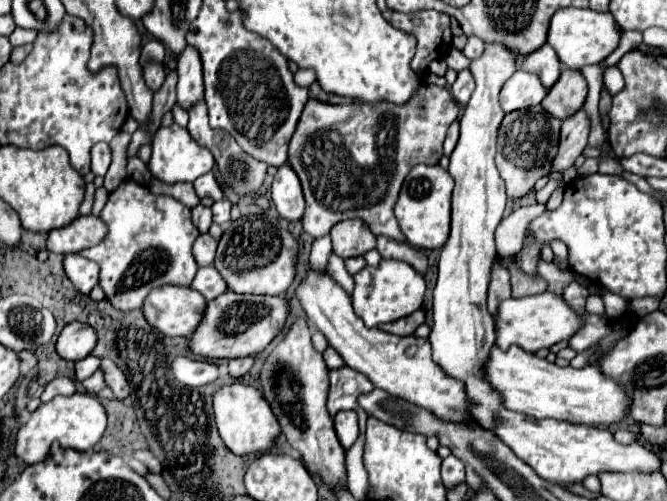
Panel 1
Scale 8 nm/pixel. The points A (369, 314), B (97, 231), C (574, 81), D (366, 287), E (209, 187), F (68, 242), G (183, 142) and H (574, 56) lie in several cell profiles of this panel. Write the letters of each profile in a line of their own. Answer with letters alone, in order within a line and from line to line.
A D
B F
C
E
G
H

